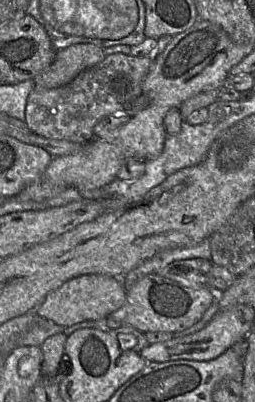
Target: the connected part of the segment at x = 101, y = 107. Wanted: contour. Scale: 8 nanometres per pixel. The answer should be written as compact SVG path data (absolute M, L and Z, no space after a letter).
M114 53L82 71L66 85L50 89L34 85L27 99L24 122L32 132L46 138L88 143L94 138L94 126L104 116L124 112L132 117L147 107L149 99L143 92L142 83L149 72L151 63L150 56Z

